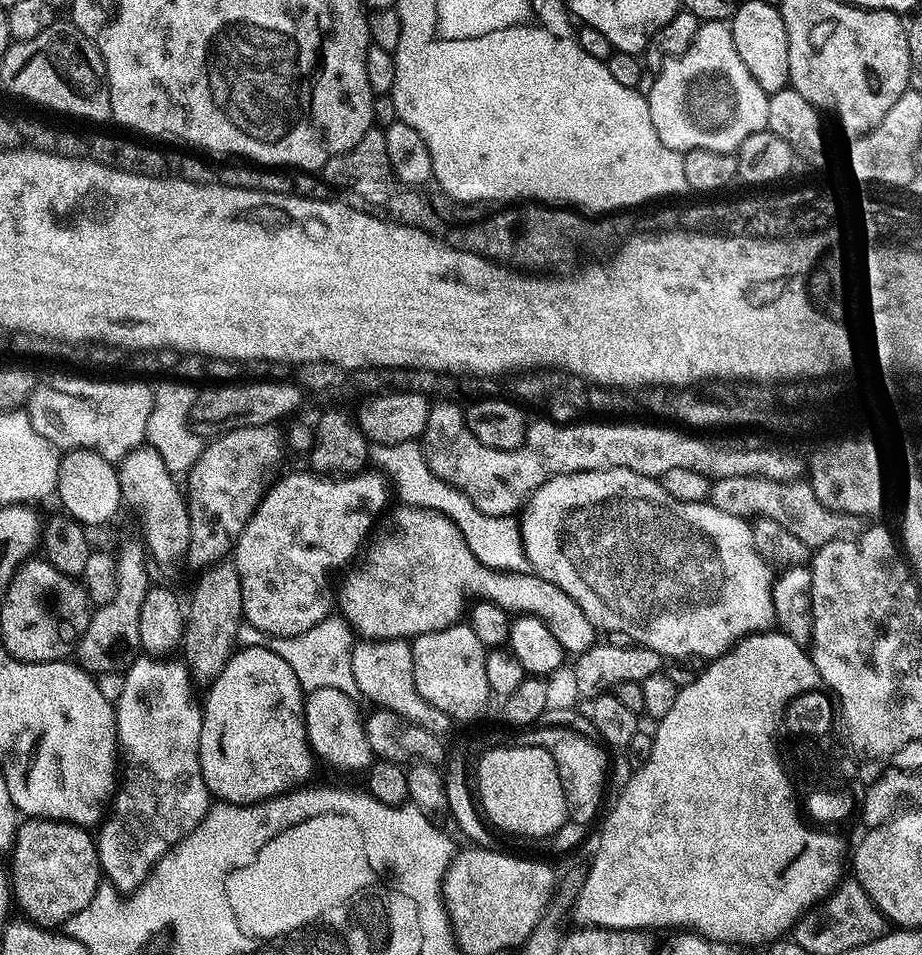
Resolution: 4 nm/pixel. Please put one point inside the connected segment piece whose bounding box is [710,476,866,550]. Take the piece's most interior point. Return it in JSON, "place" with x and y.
{"place":[794,506]}

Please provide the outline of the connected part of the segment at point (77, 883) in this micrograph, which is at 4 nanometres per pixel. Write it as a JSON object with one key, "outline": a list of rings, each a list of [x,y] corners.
{"outline":[[[28,818],[16,830],[16,841],[10,853],[10,887],[15,907],[21,908],[23,915],[31,923],[39,924],[49,930],[59,929],[71,916],[78,914],[96,896],[98,886],[102,883],[100,855],[96,853],[93,833],[79,824],[68,824],[64,820],[46,820]]]}

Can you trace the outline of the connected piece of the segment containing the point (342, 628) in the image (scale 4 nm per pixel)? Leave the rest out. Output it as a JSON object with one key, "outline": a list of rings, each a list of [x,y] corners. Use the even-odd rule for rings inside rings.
{"outline":[[[330,614],[322,622],[310,626],[297,636],[268,636],[252,624],[241,623],[236,643],[240,648],[269,648],[290,670],[294,670],[294,678],[298,678],[305,693],[323,688],[342,690],[342,694],[356,698],[361,695],[358,682],[354,678],[354,669],[351,665],[354,647],[354,633],[352,627],[339,614]]]}

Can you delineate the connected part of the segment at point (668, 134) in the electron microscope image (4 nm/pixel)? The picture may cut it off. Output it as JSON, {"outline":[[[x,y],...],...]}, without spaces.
{"outline":[[[705,20],[701,23],[700,29],[694,34],[692,45],[686,54],[682,54],[676,60],[669,60],[664,67],[655,73],[656,81],[653,89],[646,93],[648,101],[648,109],[650,110],[650,118],[654,122],[654,130],[658,134],[658,138],[662,138],[664,145],[672,149],[673,153],[685,154],[694,149],[716,151],[723,153],[735,153],[739,144],[745,141],[750,134],[767,129],[767,106],[769,93],[762,90],[762,86],[758,86],[758,82],[754,82],[754,78],[750,75],[750,70],[746,70],[742,58],[738,55],[738,46],[734,46],[734,38],[732,37],[732,29],[725,21],[722,20]]]}

